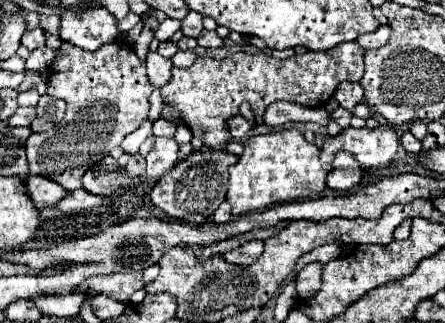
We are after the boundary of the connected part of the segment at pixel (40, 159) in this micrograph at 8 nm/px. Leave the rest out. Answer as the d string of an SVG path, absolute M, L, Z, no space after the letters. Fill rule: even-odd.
M62 41L60 49L54 51L56 57L48 67L47 94L66 101L66 117L60 125L44 133L32 133L26 139L26 157L30 163L32 175L44 175L56 183L60 183L68 191L76 191L82 187L84 173L98 161L102 161L114 147L118 147L128 133L140 127L140 123L148 117L148 97L152 93L152 85L146 77L146 65L136 57L134 49L122 41L102 45L98 51L84 51L68 41Z

